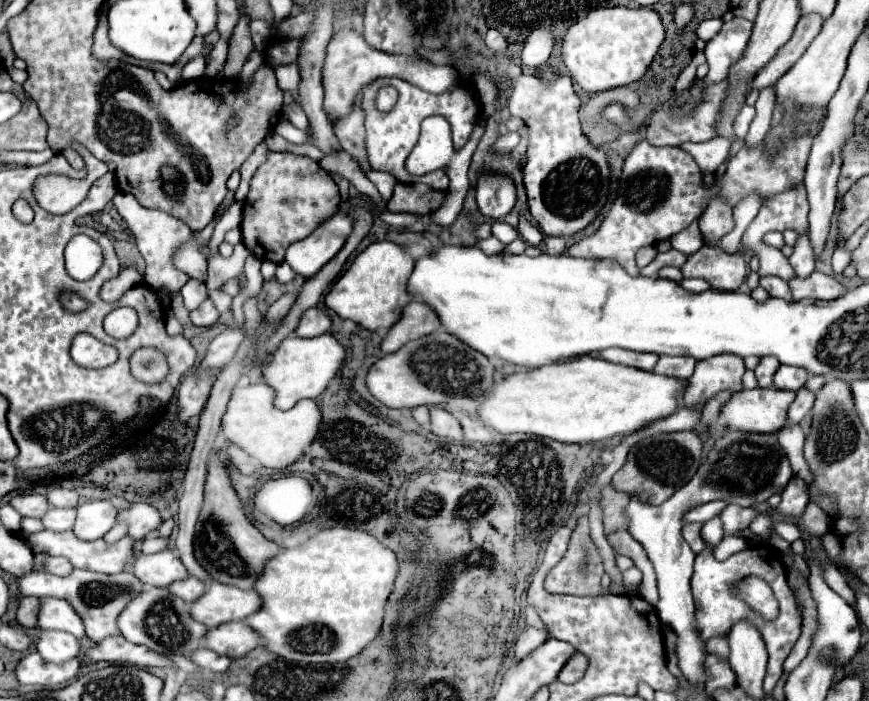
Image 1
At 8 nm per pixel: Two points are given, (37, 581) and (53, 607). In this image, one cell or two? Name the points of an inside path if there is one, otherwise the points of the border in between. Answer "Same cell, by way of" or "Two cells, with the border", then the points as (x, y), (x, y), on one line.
Two cells, with the border (38, 597), (51, 596), (67, 600), (82, 619), (86, 640)

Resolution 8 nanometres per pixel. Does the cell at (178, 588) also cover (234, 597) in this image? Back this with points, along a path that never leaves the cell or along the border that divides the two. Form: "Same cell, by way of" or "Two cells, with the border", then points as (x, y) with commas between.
Two cells, with the border (189, 605), (192, 602), (195, 602), (200, 596), (202, 596), (204, 592), (206, 592), (208, 582)

